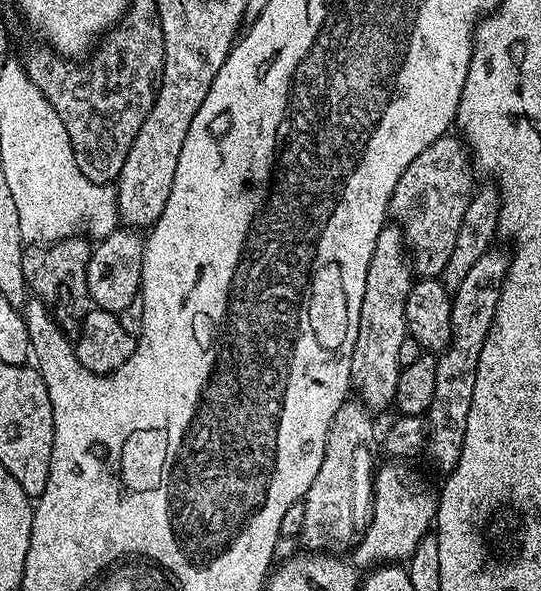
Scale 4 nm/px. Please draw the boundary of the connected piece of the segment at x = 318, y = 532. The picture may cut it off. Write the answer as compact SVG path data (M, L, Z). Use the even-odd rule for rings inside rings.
M347 400L332 416L330 427L324 440L324 460L320 460L320 468L316 472L316 480L312 480L312 488L308 488L304 499L304 524L300 542L310 552L346 552L355 545L354 536L354 461L358 458L358 449L374 434L374 422L371 411L361 401Z

